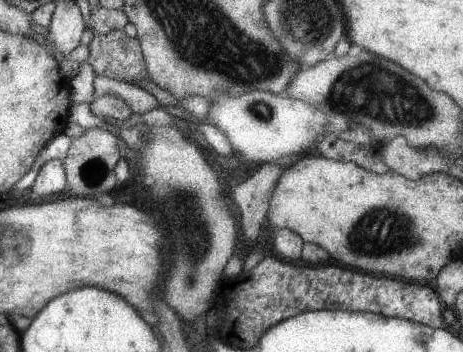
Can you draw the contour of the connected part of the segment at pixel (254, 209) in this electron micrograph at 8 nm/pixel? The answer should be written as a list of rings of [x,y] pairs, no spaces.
[[[290,154],[272,162],[261,163],[260,168],[246,182],[234,186],[234,190],[230,192],[229,195],[240,208],[242,234],[246,240],[256,242],[258,239],[280,174],[298,162],[300,157],[301,155]]]

